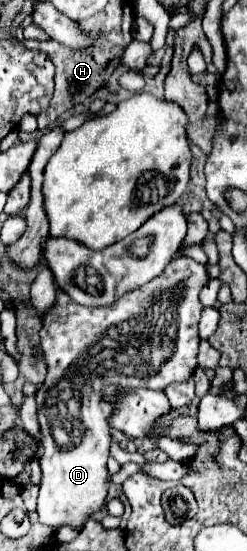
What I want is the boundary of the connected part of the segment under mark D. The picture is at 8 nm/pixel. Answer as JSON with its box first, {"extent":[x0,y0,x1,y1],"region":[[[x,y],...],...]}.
{"extent":[36,257,208,531],"region":[[[176,257],[160,277],[136,291],[126,293],[110,307],[84,307],[74,303],[64,291],[58,291],[56,305],[46,313],[40,331],[44,359],[48,365],[46,381],[36,391],[44,447],[44,455],[40,459],[42,483],[38,495],[40,523],[50,527],[72,527],[80,531],[86,521],[104,507],[110,483],[106,461],[110,455],[108,415],[112,415],[112,403],[102,403],[100,391],[110,383],[120,387],[146,387],[162,391],[170,383],[184,381],[192,375],[196,369],[196,353],[200,343],[198,321],[202,305],[198,301],[198,293],[206,283],[208,275],[204,265],[190,257]]]}

